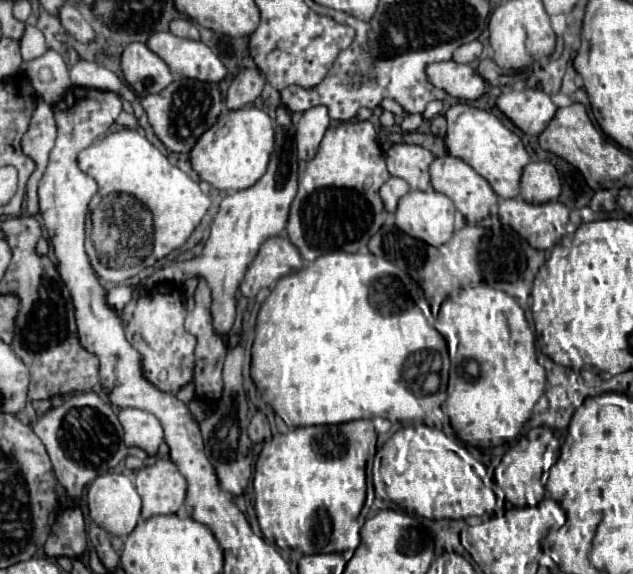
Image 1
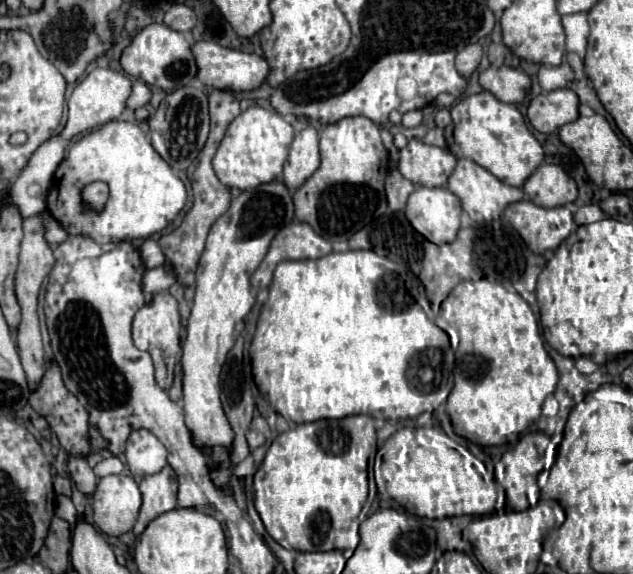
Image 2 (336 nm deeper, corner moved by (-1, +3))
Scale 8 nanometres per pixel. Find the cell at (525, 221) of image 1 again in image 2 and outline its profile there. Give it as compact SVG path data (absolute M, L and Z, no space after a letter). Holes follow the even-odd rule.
M522 200L509 205L502 216L510 216L512 228L536 254L558 248L576 230L573 215L564 206L540 208L530 200Z

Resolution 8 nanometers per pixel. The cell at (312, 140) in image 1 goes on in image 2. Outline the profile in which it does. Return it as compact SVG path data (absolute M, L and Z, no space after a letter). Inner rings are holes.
M308 126L302 132L294 136L294 142L290 146L288 166L284 166L282 182L288 186L288 190L296 190L314 174L314 170L320 166L320 154L318 154L318 132Z

